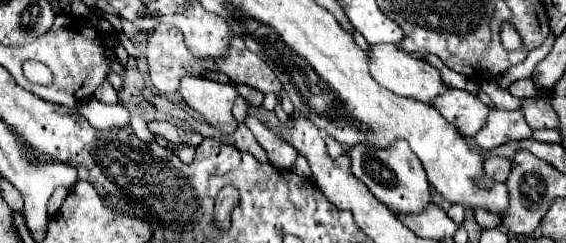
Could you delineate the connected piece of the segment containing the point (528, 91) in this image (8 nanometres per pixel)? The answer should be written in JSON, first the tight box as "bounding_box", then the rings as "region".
{"bounding_box":[508,78,537,98],"region":[[[531,78],[517,80],[509,86],[508,91],[513,96],[519,96],[519,98],[534,98],[537,96],[537,86],[531,82]]]}

